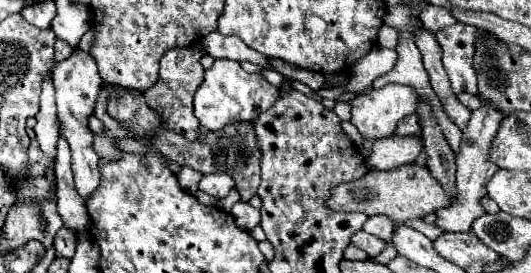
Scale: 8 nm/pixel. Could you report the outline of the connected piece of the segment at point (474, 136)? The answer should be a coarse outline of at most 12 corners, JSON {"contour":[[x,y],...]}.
{"contour":[[472,112],[456,156],[456,202],[436,210],[444,232],[468,232],[498,168],[488,160],[504,114]]}

